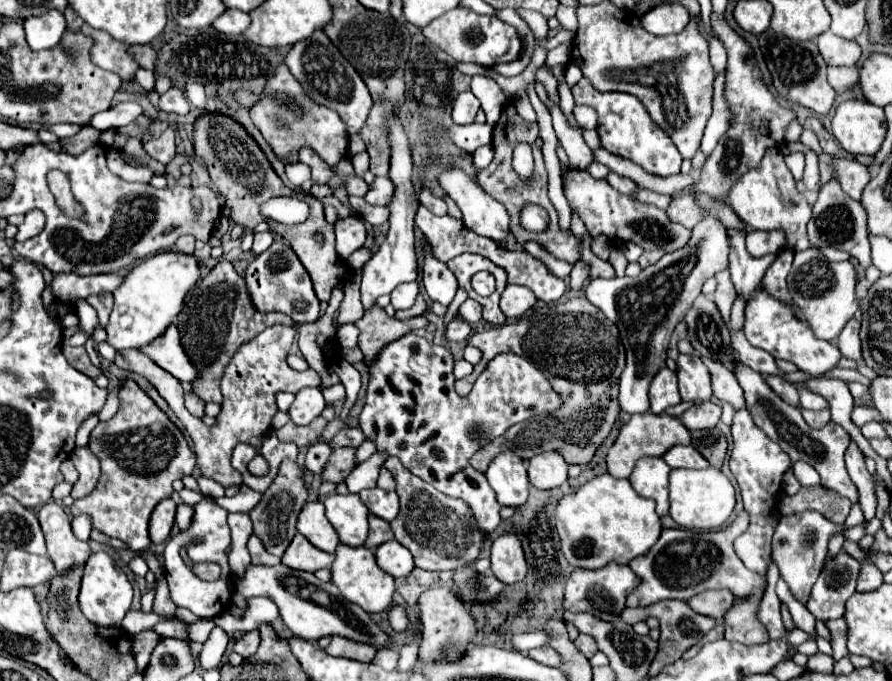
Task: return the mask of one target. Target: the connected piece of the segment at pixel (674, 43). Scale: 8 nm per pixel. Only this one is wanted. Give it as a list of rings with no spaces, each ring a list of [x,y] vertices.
[[[603,1],[593,7],[579,7],[577,17],[579,17],[579,29],[573,43],[571,63],[579,65],[583,77],[589,79],[597,91],[625,91],[629,95],[641,97],[641,101],[647,103],[651,119],[673,139],[679,153],[685,159],[693,159],[695,151],[699,149],[699,141],[703,137],[707,119],[711,117],[711,97],[715,81],[715,69],[709,61],[709,43],[699,33],[697,21],[691,19],[685,31],[677,35],[655,37],[639,25],[639,19],[631,11],[617,9],[609,1]]]

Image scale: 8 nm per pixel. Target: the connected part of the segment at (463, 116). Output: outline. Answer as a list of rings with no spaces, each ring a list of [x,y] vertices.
[[[471,91],[459,93],[455,103],[453,103],[453,121],[457,125],[473,123],[477,111],[479,111],[479,99]]]

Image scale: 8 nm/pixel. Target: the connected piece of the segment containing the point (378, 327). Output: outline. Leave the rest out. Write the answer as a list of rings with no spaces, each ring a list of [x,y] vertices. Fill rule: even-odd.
[[[373,305],[371,309],[365,311],[363,319],[359,319],[359,323],[355,323],[359,327],[359,347],[365,355],[365,361],[369,363],[371,359],[375,359],[375,355],[381,351],[381,347],[385,347],[387,343],[419,329],[426,327],[429,323],[424,315],[413,317],[413,319],[393,319],[385,313],[385,309],[381,309],[379,305]]]

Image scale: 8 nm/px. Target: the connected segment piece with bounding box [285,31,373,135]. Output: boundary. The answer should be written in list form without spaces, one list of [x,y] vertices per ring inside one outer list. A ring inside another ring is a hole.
[[[317,31],[313,33],[311,41],[299,41],[291,47],[285,59],[289,71],[303,83],[305,91],[311,99],[315,99],[321,105],[327,105],[329,109],[337,111],[337,115],[347,125],[347,133],[355,135],[361,131],[361,127],[367,121],[367,115],[373,107],[371,95],[367,91],[367,85],[363,83],[361,75],[355,71],[355,67],[337,51],[337,47],[331,43],[331,39]]]

